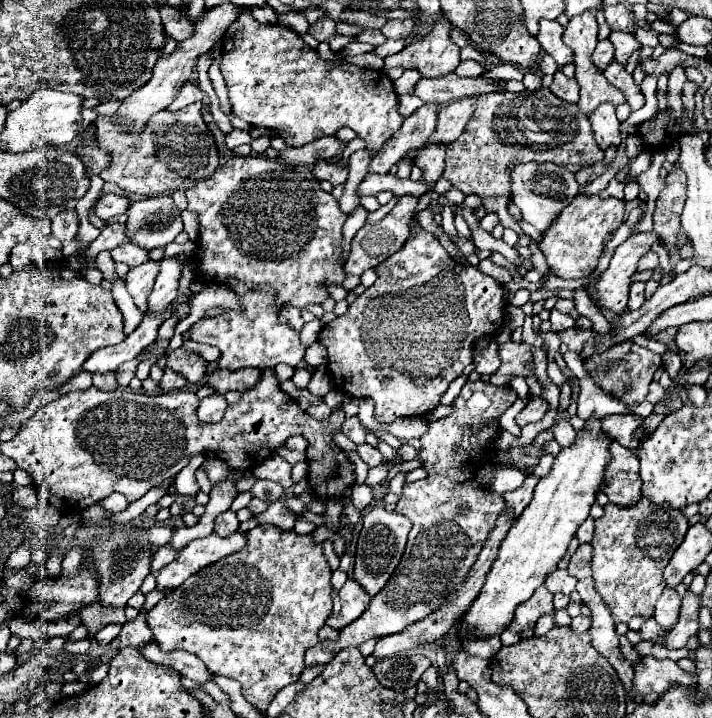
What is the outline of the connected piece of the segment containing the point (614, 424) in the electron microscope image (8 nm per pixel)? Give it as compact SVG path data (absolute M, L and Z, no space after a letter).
M606 415L600 419L600 425L602 431L608 433L608 437L616 439L620 445L636 449L638 441L632 441L632 433L640 427L640 419L640 415Z

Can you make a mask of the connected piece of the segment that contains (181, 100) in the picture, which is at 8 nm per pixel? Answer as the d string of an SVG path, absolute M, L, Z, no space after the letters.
M188 81L188 83L182 87L180 95L174 99L174 103L168 105L168 109L170 109L170 111L178 111L178 109L182 109L182 107L194 103L194 101L202 101L202 97L204 97L202 89L200 89L196 83L190 83L190 81Z

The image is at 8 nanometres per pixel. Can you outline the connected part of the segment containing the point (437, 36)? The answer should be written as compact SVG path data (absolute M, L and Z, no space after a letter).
M444 13L436 19L432 31L400 53L384 57L384 67L414 67L422 77L440 77L452 73L460 63L460 47L450 41L452 23Z

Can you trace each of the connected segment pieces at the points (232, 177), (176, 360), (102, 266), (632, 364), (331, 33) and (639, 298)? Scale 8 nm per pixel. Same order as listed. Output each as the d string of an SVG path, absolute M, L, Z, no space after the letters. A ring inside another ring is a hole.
M238 155L230 157L212 177L208 177L208 179L196 183L196 187L188 189L186 197L188 197L188 211L196 213L198 221L200 221L200 235L196 239L196 251L190 257L190 263L194 267L194 277L200 279L202 283L208 281L210 285L226 285L230 291L234 291L238 295L238 301L240 301L240 307L242 307L242 311L226 309L224 313L220 313L216 317L204 317L204 319L196 321L190 327L190 339L198 341L198 343L218 347L220 349L220 359L218 359L216 365L220 369L230 369L230 371L244 369L244 367L264 369L264 367L276 367L278 363L288 363L292 367L300 365L300 361L304 357L304 345L298 341L298 335L294 333L294 329L290 327L289 323L278 323L278 315L280 315L280 309L284 309L288 305L292 305L296 309L306 309L312 303L318 303L318 305L324 303L326 299L330 299L328 285L332 285L332 283L342 285L342 281L346 279L340 253L342 253L342 225L344 225L348 215L340 209L338 199L332 193L322 191L320 181L312 173L308 173L308 167L304 167L304 165L288 165L288 163L280 163L280 161L270 161L266 157L238 157Z
M176 349L168 355L168 369L184 375L190 383L200 383L206 373L206 361L192 351Z
M100 252L96 256L95 262L98 263L97 268L102 271L103 277L113 284L116 282L118 275L115 272L115 262L109 256L110 252Z
M620 343L584 359L584 367L596 385L626 405L638 405L646 399L648 385L652 383L652 375L660 365L662 365L660 355L632 343Z
M328 15L326 17L326 23L316 23L316 25L310 25L310 29L308 29L308 33L318 41L318 43L328 43L332 37L336 37L338 35L338 31L336 31L336 21Z
M644 281L635 282L634 285L630 286L628 308L630 310L639 309L645 301L645 286ZM638 287L638 289L636 289Z

